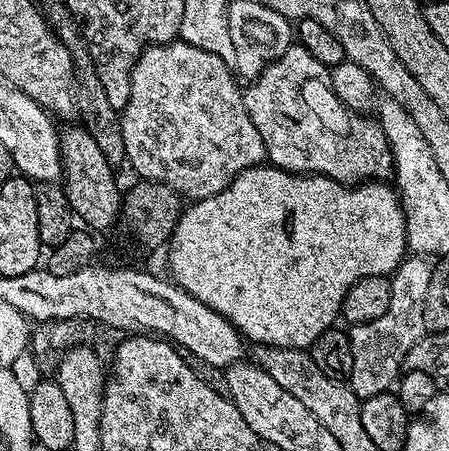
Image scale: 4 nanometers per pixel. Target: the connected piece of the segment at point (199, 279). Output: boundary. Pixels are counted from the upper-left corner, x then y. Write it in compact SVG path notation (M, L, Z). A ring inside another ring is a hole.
M258 165L255 167L248 167L243 173L239 173L229 183L227 189L223 189L218 195L212 195L206 199L198 199L192 205L186 206L181 212L181 219L175 225L173 230L173 236L169 238L167 244L167 252L169 251L169 271L171 274L172 282L176 283L177 286L184 289L187 293L191 293L191 297L196 299L204 299L208 307L213 307L215 313L228 317L234 325L243 326L243 335L250 344L260 345L262 347L300 347L302 349L308 348L310 342L319 337L320 334L332 328L334 324L338 322L341 314L341 303L347 297L347 293L351 289L351 285L355 285L355 281L359 281L363 277L375 277L376 275L383 275L386 277L392 276L393 272L396 271L397 266L401 264L402 259L406 258L407 255L407 244L405 241L405 208L402 207L398 192L394 190L388 182L385 181L366 181L356 185L350 185L348 183L336 183L334 179L328 179L325 175L295 175L292 171L284 171L281 167L275 167L272 165Z

